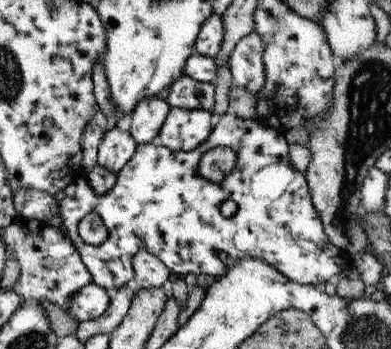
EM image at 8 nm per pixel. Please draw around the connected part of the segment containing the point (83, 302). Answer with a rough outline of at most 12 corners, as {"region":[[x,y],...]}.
{"region":[[92,282],[70,299],[79,322],[106,313],[111,291]]}

